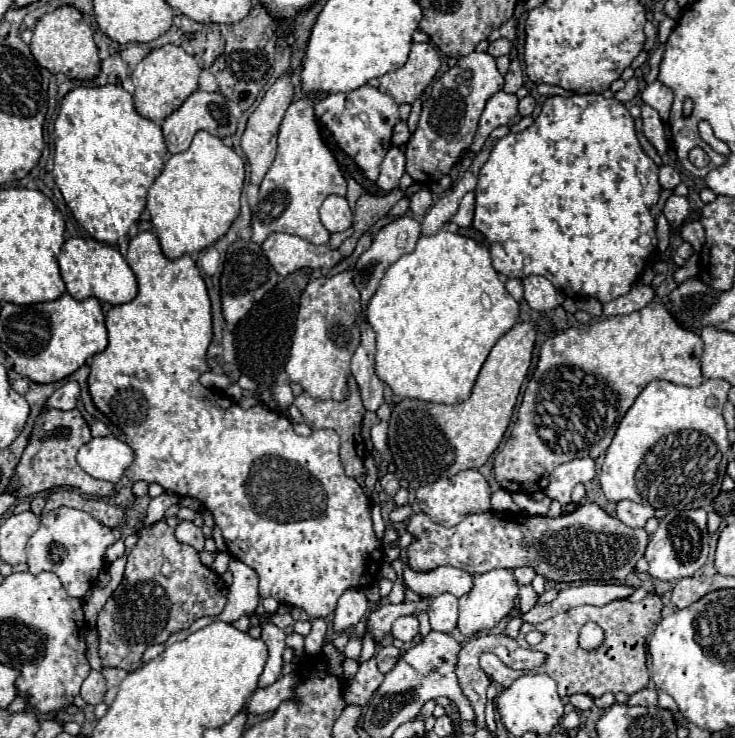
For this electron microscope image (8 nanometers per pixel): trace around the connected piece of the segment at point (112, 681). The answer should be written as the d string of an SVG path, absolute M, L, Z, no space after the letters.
M103 669L103 675L105 675L105 679L107 679L105 703L111 705L113 699L115 699L115 695L117 695L117 691L119 691L121 681L127 677L127 671L123 671L123 669Z

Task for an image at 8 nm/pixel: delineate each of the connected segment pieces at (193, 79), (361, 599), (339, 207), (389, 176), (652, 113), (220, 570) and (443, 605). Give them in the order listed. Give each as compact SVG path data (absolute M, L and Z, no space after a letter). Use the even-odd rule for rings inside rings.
M165 45L161 49L153 49L131 73L131 81L135 85L133 101L135 109L151 119L151 121L163 121L167 115L177 111L181 103L199 89L199 65L193 55L185 53L179 45Z
M355 589L355 591L347 591L337 603L335 619L333 619L333 631L335 633L343 633L343 631L353 629L355 623L359 623L367 611L365 591L363 589ZM355 591L357 591L357 595L353 595ZM349 597L353 597L353 599L349 599Z
M329 195L321 205L321 223L329 233L347 231L351 227L351 209L345 197Z
M391 147L383 159L383 165L381 165L381 175L377 179L377 187L381 191L391 191L399 185L399 179L401 175L405 173L405 155L399 147Z
M641 105L641 119L643 119L643 133L649 139L649 143L657 149L659 155L665 155L667 153L667 141L665 141L663 123L661 123L659 113L649 105Z
M219 551L213 564L211 565L211 569L221 576L228 570L230 559L231 555L228 552Z
M451 593L437 595L427 609L431 629L441 631L441 633L451 633L457 625L457 597Z

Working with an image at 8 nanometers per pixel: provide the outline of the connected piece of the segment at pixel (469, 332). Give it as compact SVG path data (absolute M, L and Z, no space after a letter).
M439 231L437 235L431 235L431 237L421 235L419 241L417 241L415 251L403 255L399 261L395 261L387 269L379 291L369 301L367 321L369 321L369 325L373 327L373 331L377 335L375 371L377 371L379 379L391 387L393 395L397 395L401 399L403 397L411 397L411 399L423 399L423 401L433 401L433 403L463 403L471 395L471 389L473 389L473 383L477 379L477 373L479 373L483 361L487 359L489 351L499 341L499 337L505 335L517 323L517 319L519 319L519 303L507 293L505 285L499 281L497 271L491 265L491 257L489 257L489 249L487 247L479 245L477 241L473 241L469 237L463 237L463 235L457 235L457 233L451 233L451 231Z

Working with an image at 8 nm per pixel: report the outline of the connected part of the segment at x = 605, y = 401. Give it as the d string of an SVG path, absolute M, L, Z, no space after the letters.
M649 303L647 307L631 313L631 315L617 315L617 317L609 317L609 319L601 319L601 321L595 321L595 323L589 323L589 325L579 325L579 327L569 327L553 337L549 337L543 345L541 345L541 351L539 351L539 361L537 361L537 369L525 389L525 395L523 395L523 401L521 401L521 407L519 407L519 415L517 415L517 421L511 429L511 435L505 443L505 447L495 455L495 461L493 461L493 471L495 471L495 479L497 483L511 491L511 493L533 493L533 491L541 491L543 487L547 487L547 475L561 463L567 463L571 459L581 459L581 457L591 457L591 459L597 459L599 455L603 455L607 451L607 447L611 445L611 439L615 435L615 427L619 427L619 419L623 419L623 415L627 413L627 409L631 407L631 403L635 401L635 395L639 395L639 391L643 391L643 387L655 379L665 379L665 381L671 381L675 385L687 385L687 387L697 387L701 381L703 381L703 375L701 375L701 363L699 363L699 357L703 353L703 341L697 333L693 331L687 331L683 327L679 327L673 319L673 315L659 303Z

